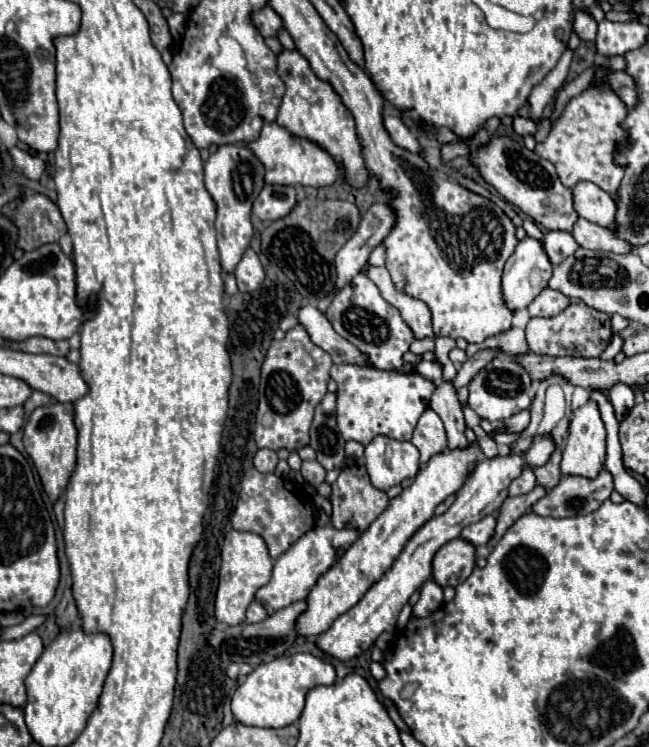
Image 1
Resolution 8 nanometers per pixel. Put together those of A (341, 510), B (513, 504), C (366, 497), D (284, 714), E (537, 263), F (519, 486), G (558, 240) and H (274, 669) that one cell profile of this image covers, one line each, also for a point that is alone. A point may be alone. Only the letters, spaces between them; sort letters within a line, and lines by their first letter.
A C
B
D H
E
F
G

